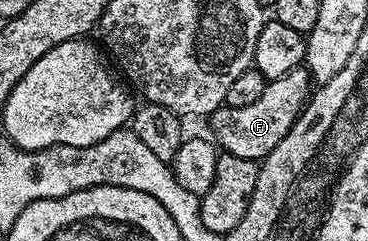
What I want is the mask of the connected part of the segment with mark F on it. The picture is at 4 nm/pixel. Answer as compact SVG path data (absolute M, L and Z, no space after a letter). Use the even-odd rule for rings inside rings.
M307 68L291 69L286 71L286 75L269 81L261 97L254 103L249 103L247 107L215 109L210 115L213 133L211 136L215 144L225 153L242 155L242 159L259 162L267 157L270 151L274 151L274 147L278 147L278 143L282 143L282 139L286 139L286 135L299 119L301 111L308 104L308 85L310 86L310 78Z

